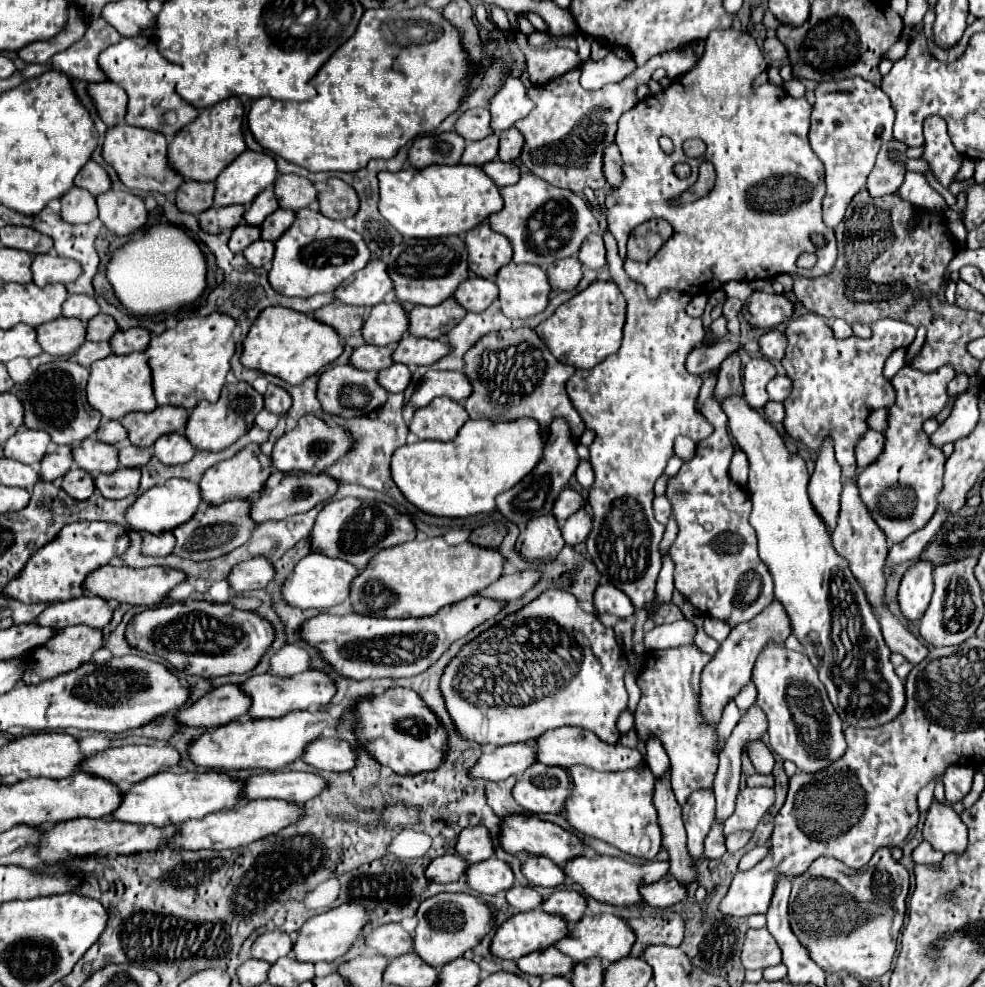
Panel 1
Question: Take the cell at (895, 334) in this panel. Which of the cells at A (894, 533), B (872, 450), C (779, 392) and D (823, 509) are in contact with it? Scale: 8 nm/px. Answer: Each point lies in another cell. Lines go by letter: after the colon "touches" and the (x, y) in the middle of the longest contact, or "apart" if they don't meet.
A: touches (894, 392)
B: touches (854, 450)
C: touches (791, 388)
D: touches (833, 455)

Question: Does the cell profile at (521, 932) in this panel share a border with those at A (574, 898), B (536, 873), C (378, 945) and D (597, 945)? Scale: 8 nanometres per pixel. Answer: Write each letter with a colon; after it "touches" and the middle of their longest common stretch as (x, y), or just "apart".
A: touches (555, 914)
B: apart
C: apart
D: touches (565, 936)

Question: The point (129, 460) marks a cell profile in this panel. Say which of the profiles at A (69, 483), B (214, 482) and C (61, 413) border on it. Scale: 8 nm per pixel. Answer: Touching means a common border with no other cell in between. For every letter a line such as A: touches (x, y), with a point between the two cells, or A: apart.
A: apart
B: apart
C: apart

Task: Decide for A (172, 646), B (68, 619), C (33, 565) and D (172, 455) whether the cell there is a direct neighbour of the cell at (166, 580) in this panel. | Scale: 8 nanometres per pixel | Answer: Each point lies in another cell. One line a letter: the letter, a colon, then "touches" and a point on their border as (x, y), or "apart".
A: touches (154, 605)
B: touches (106, 599)
C: touches (90, 574)
D: apart

